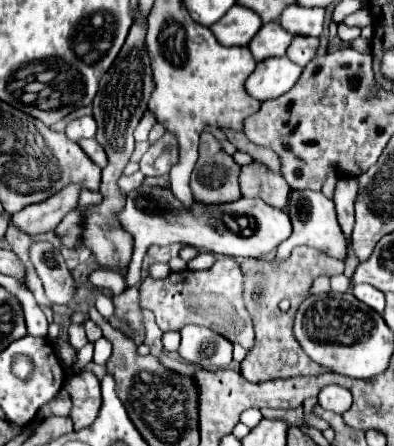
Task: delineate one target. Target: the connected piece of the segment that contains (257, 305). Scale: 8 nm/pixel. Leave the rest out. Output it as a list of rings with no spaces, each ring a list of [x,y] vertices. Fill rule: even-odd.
[[[295,247],[289,255],[289,259],[285,261],[275,261],[275,259],[247,259],[245,263],[241,263],[241,271],[243,271],[243,299],[245,299],[245,307],[249,309],[249,315],[253,319],[253,329],[255,329],[255,345],[253,349],[247,351],[245,359],[241,361],[241,375],[251,381],[251,383],[261,383],[261,381],[269,381],[269,379],[277,379],[277,377],[297,377],[297,375],[321,375],[325,369],[321,369],[319,363],[311,361],[305,351],[301,349],[301,345],[295,341],[293,337],[293,319],[295,313],[301,305],[301,301],[309,295],[309,289],[313,285],[313,281],[319,275],[339,275],[343,273],[343,261],[333,259],[317,249],[311,247]],[[283,299],[291,301],[289,311],[281,311],[279,303]]]

